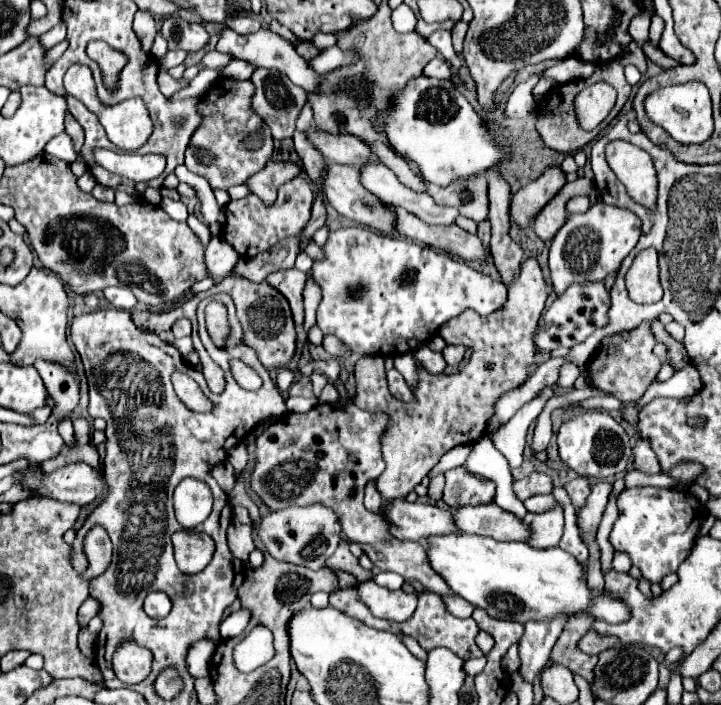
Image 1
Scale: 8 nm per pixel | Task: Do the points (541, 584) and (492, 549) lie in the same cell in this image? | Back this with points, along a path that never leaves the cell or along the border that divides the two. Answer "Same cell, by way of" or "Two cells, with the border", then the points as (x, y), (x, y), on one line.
Same cell, by way of (511, 576)

